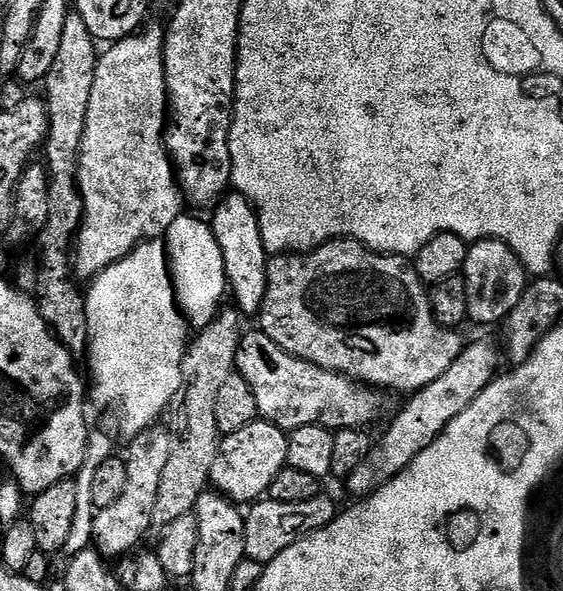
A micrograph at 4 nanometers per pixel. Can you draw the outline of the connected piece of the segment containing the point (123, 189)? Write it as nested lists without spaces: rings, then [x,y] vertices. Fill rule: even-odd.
[[[143,27],[134,33],[133,36],[125,36],[122,40],[113,41],[110,48],[101,53],[96,66],[96,78],[92,78],[92,98],[88,102],[88,122],[84,122],[84,142],[80,142],[80,162],[78,163],[78,189],[84,202],[84,214],[82,225],[74,241],[74,275],[79,281],[90,282],[94,277],[99,276],[108,266],[120,262],[133,252],[140,244],[148,240],[157,240],[165,237],[168,226],[176,222],[176,218],[183,215],[184,197],[181,188],[178,186],[178,177],[174,171],[174,163],[170,161],[170,154],[166,151],[164,133],[168,119],[168,97],[166,95],[166,71],[164,70],[164,46],[166,38],[161,27]]]

